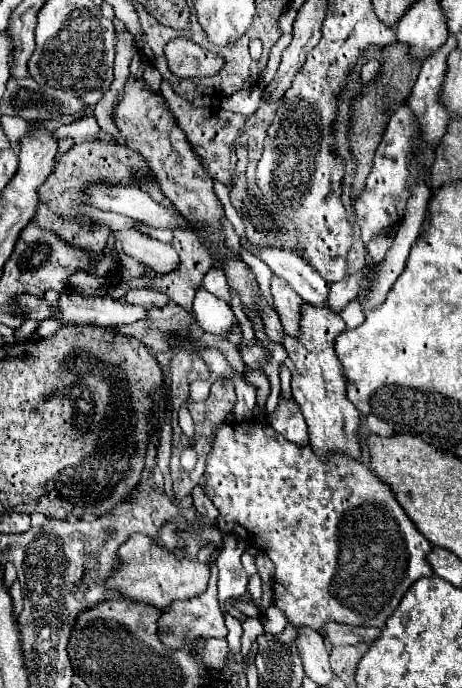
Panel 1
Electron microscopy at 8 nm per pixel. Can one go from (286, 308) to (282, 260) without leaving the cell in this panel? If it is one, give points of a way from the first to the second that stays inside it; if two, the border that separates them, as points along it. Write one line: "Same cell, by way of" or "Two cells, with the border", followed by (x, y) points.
Two cells, with the border (274, 274), (282, 277), (304, 302)

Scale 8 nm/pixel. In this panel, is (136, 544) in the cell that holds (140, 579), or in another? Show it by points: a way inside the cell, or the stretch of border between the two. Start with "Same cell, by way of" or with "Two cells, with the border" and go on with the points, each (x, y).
Same cell, by way of (135, 562)

